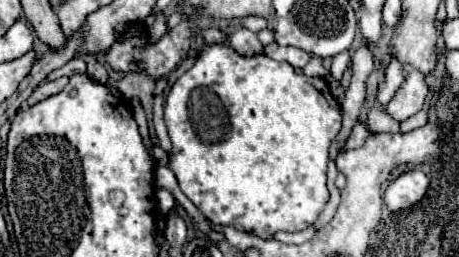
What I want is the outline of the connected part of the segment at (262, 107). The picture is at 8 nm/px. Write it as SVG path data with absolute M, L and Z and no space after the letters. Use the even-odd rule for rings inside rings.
M214 44L170 88L164 122L172 140L168 168L176 174L180 190L214 224L254 232L258 238L270 240L278 230L298 232L312 226L330 198L326 188L328 148L340 132L342 114L324 78L306 78L288 62L276 62L266 54L246 58L238 56L228 44ZM194 98L196 114L204 114L196 116L196 124L208 124L208 132L228 132L224 142L216 142L216 146L204 146L200 142L190 114Z

